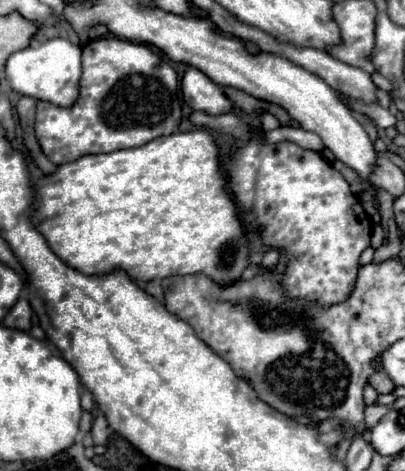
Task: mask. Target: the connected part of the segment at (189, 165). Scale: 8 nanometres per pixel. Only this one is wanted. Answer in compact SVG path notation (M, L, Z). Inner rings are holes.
M192 130L192 132L174 132L172 136L160 136L140 148L128 148L128 150L114 150L108 154L88 154L82 156L74 162L62 164L54 174L44 176L36 184L36 192L40 196L40 206L34 210L32 220L36 228L42 232L42 236L48 240L48 246L56 252L58 258L62 258L68 266L84 272L84 274L102 274L110 272L114 268L122 268L132 280L138 282L150 282L156 278L166 278L166 276L176 276L176 274L206 274L214 282L222 286L234 284L242 272L248 268L248 242L246 242L246 228L240 222L238 210L230 194L226 192L226 180L222 176L220 168L220 148L214 142L212 134L208 130Z

